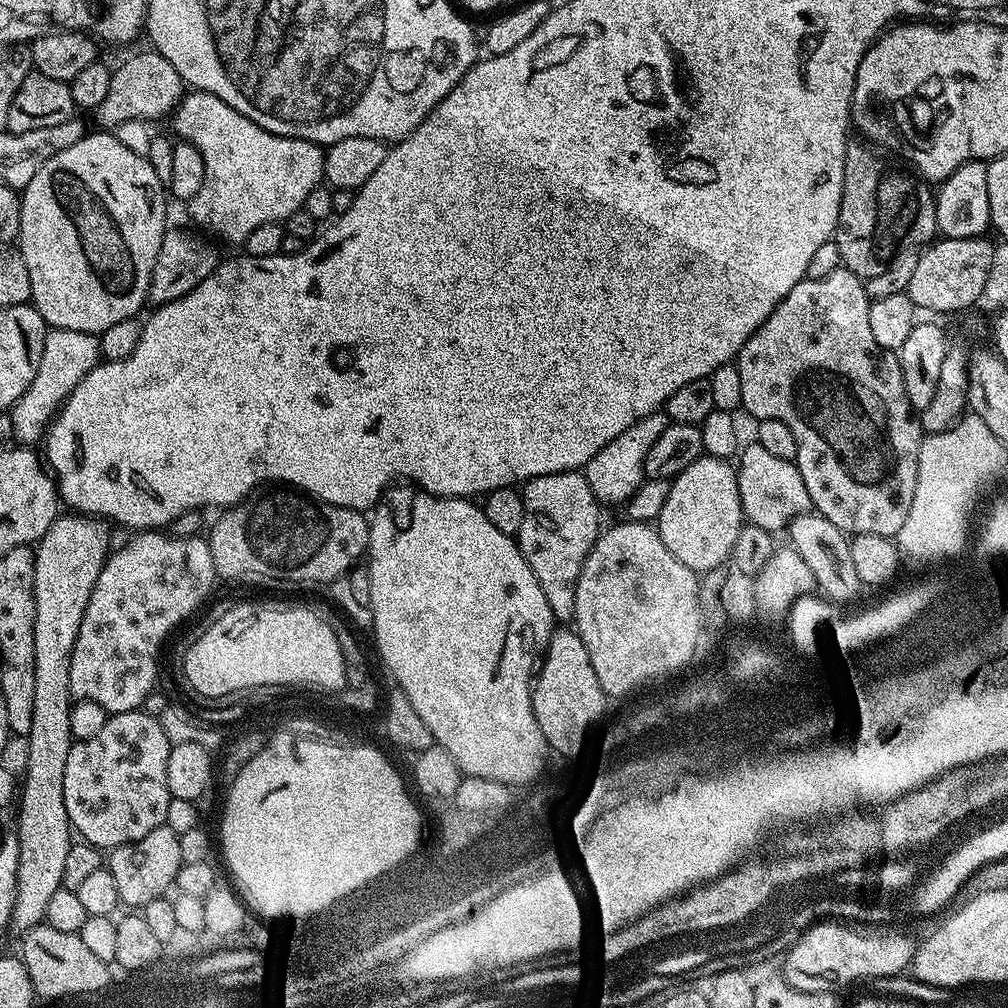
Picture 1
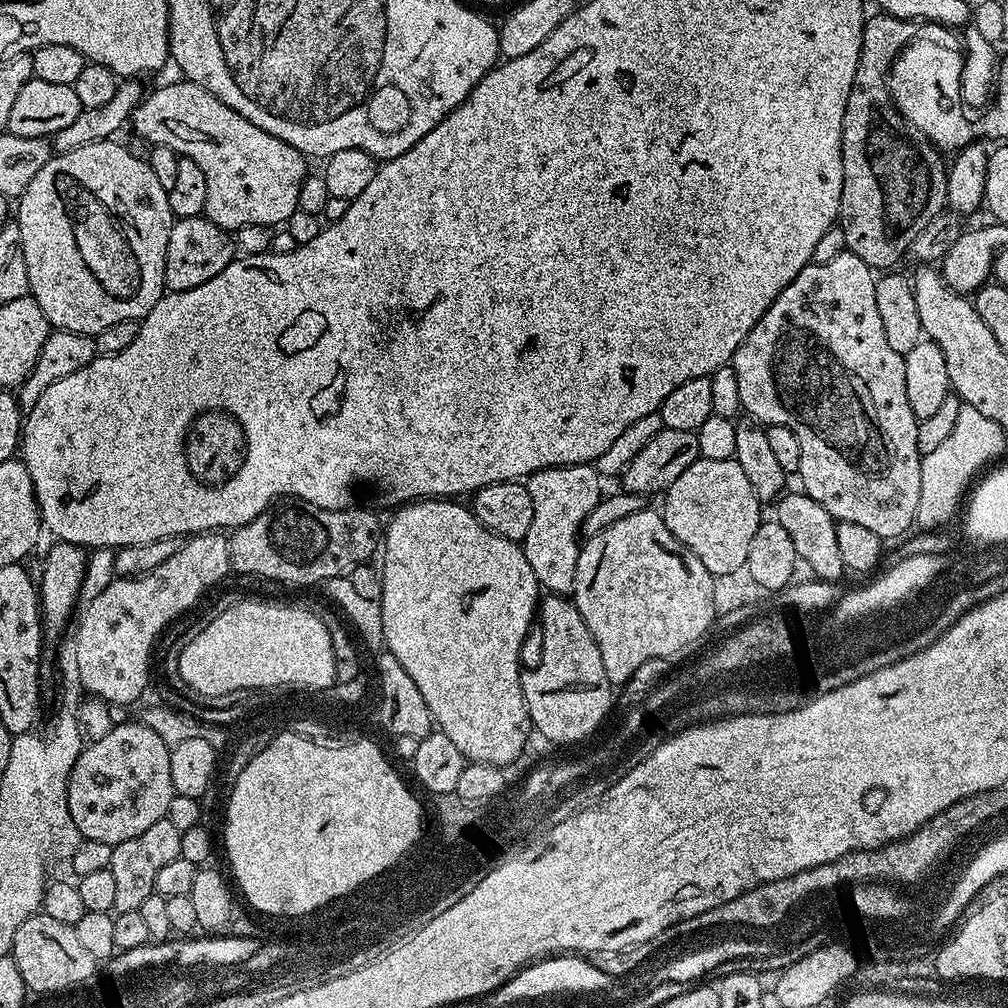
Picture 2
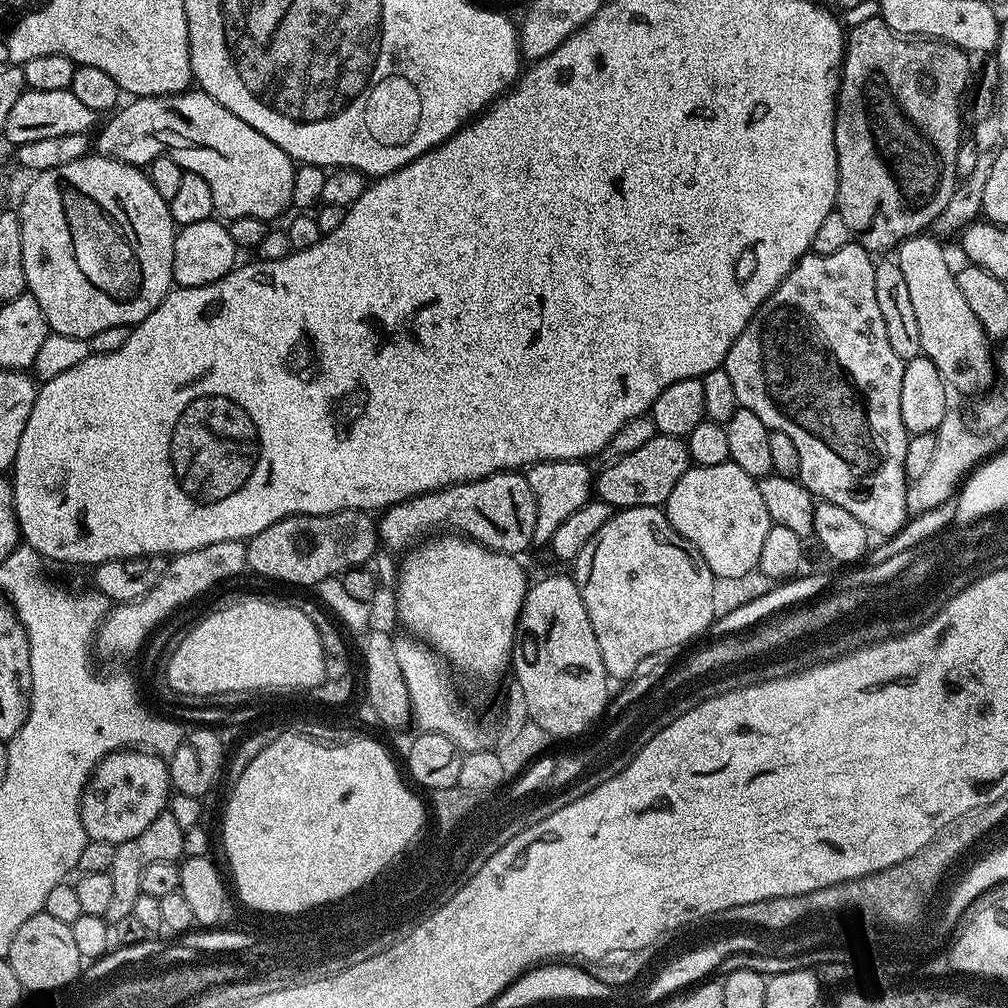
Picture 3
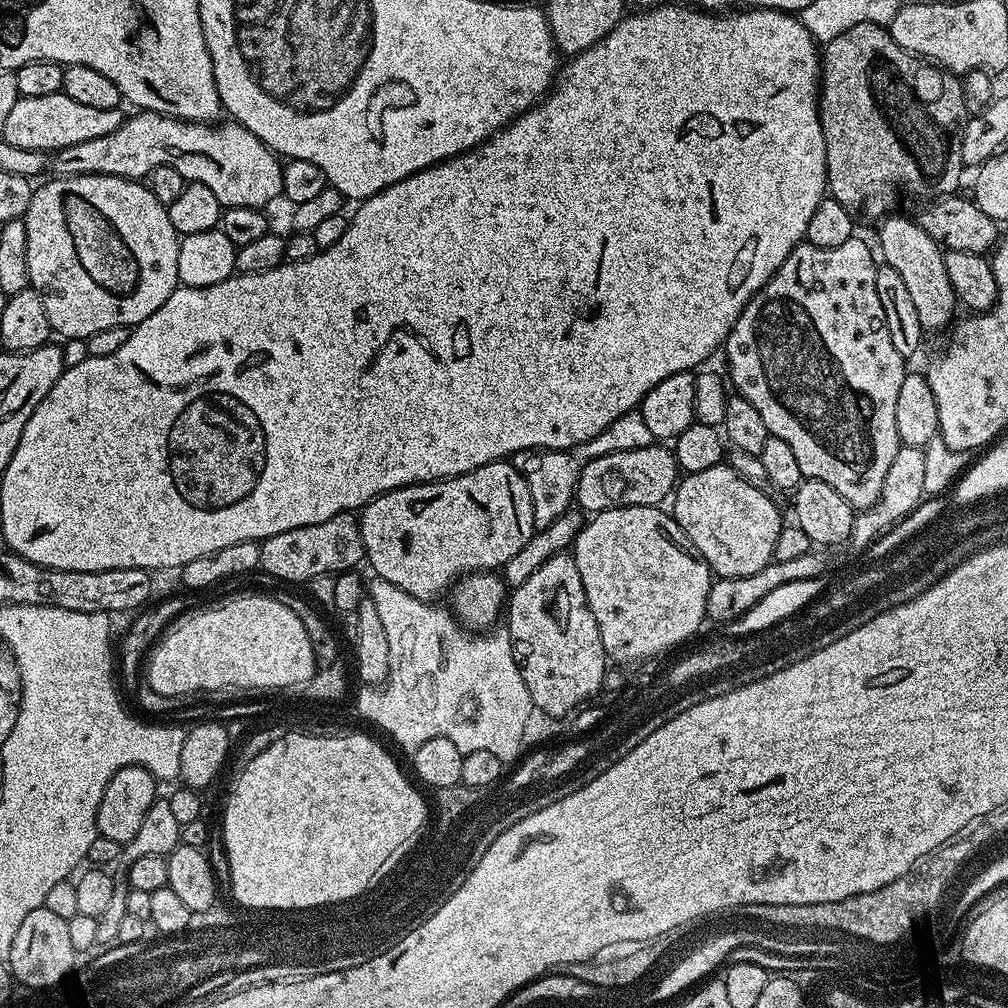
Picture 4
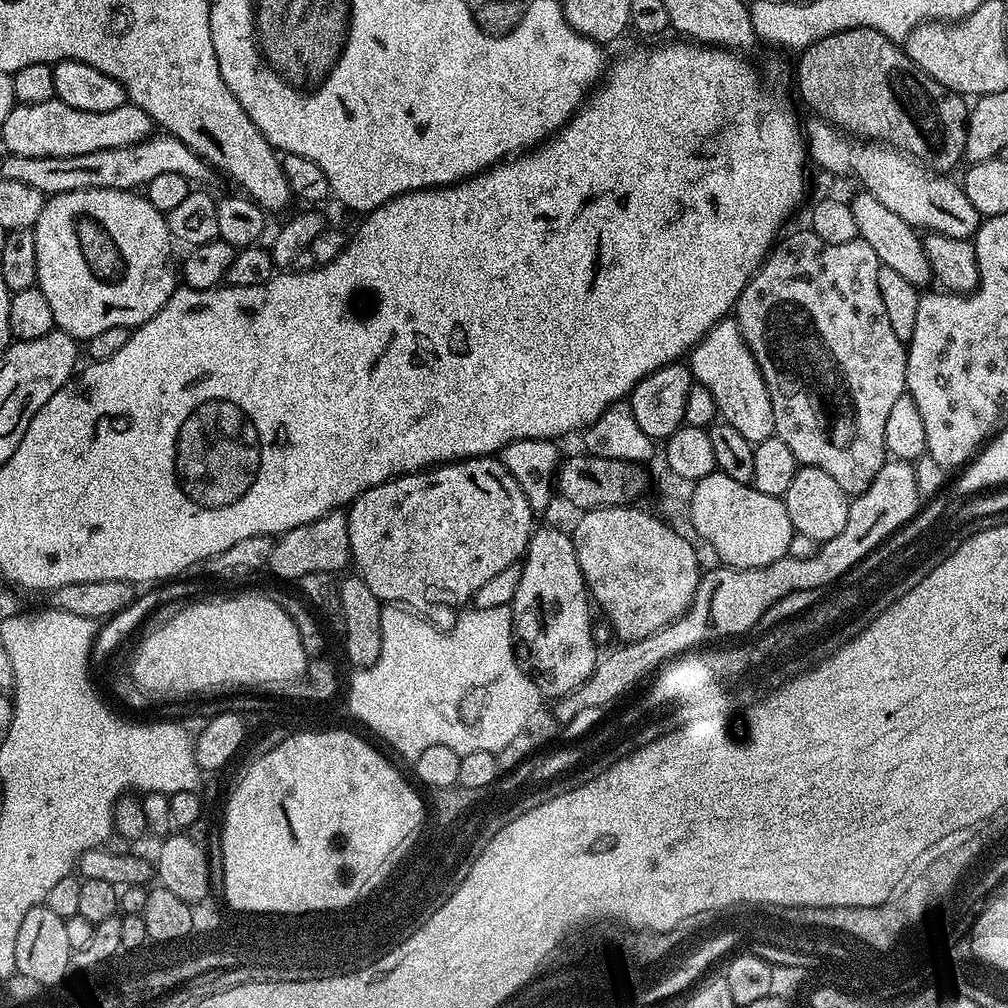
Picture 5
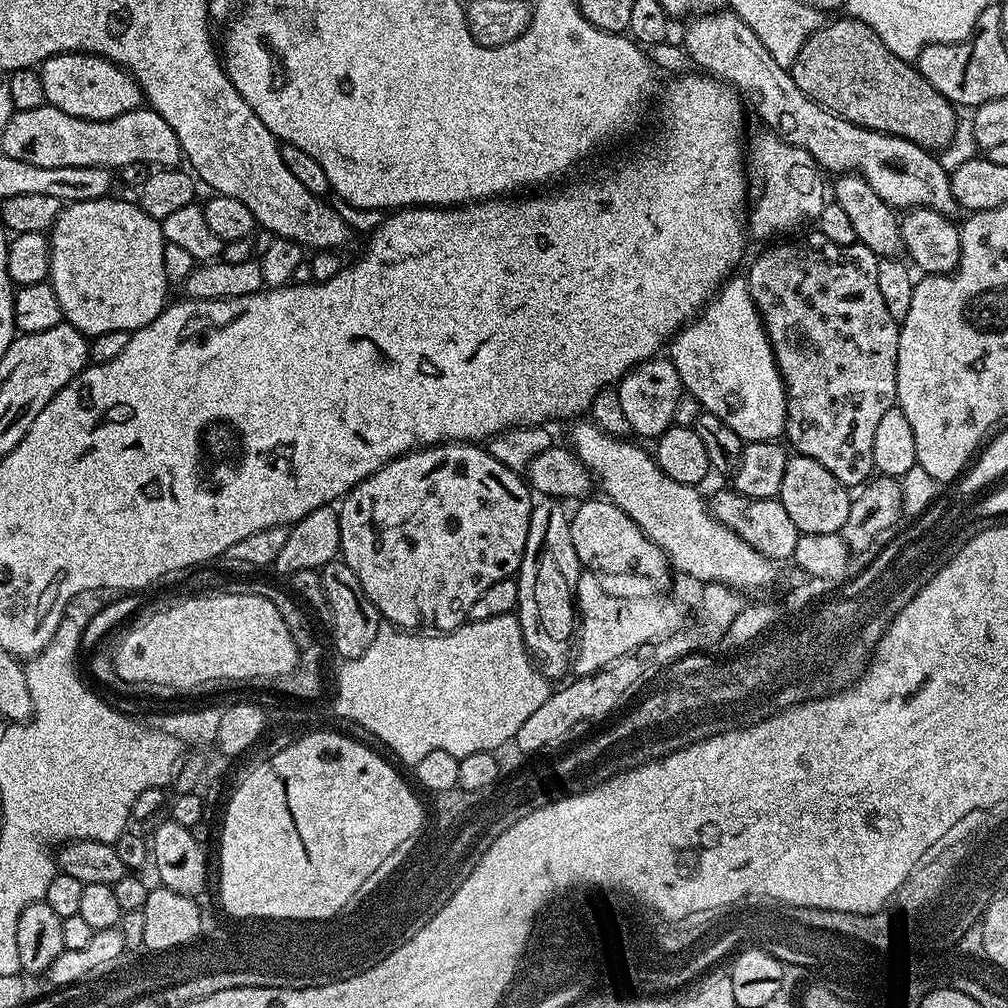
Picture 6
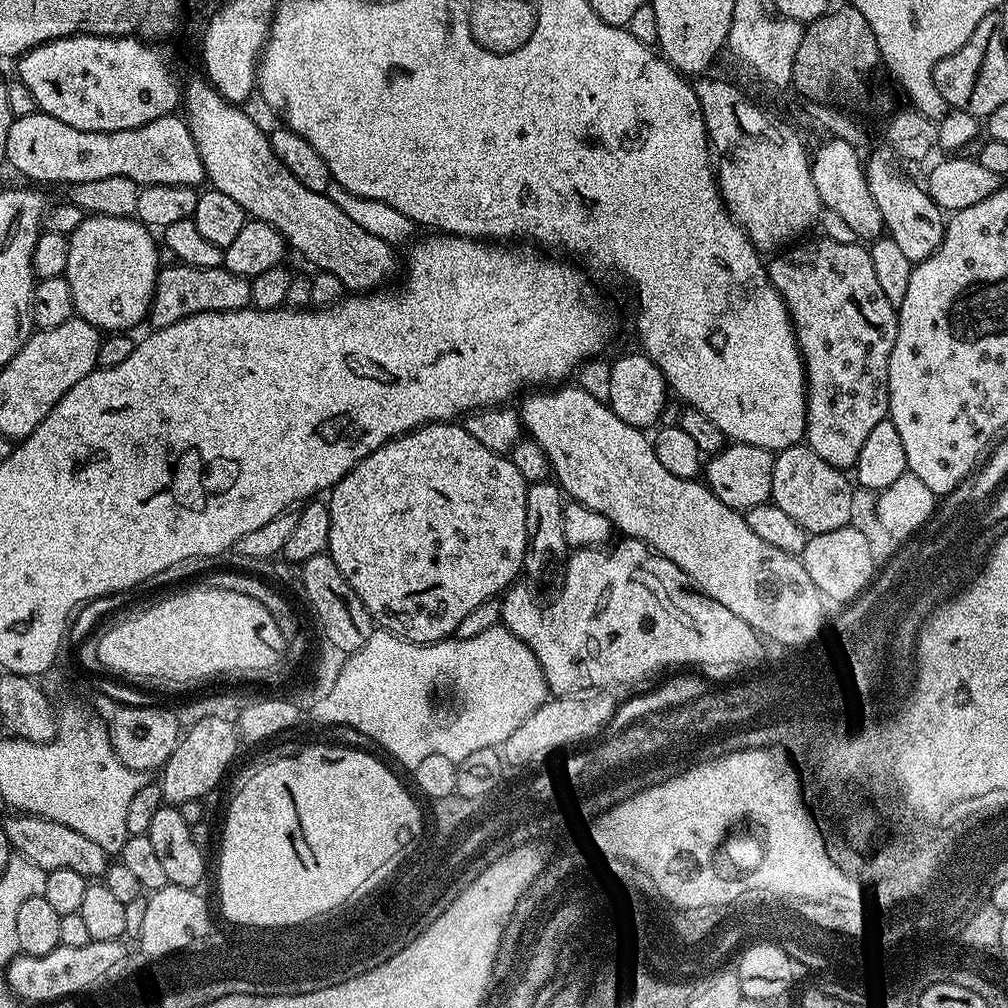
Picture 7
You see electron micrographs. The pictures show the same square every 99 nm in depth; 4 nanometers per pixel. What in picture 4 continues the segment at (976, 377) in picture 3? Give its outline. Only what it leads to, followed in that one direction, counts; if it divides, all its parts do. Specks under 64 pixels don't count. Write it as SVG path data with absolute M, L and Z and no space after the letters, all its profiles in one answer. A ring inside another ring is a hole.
M889 215L879 221L879 255L883 263L898 270L898 275L902 277L902 282L906 285L910 298L918 310L918 322L925 333L940 332L953 323L952 315L955 314L956 308L958 309L956 295L946 274L945 249L941 248L934 238L930 238L930 234L926 234L926 230L922 230L922 226L915 219L907 220L904 216L896 215Z

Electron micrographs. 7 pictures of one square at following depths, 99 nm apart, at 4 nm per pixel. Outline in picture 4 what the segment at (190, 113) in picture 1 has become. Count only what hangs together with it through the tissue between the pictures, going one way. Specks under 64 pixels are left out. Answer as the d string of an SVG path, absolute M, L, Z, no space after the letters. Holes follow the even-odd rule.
M137 111L129 115L118 130L102 134L102 138L90 138L90 142L78 142L78 146L66 146L51 153L50 172L57 176L81 176L82 174L106 174L121 176L127 180L143 181L158 166L174 166L182 174L185 182L210 186L210 191L218 197L224 208L246 206L263 209L282 193L282 164L275 152L258 139L250 130L235 122L195 124L189 120L179 120L173 116L163 116L157 112Z

